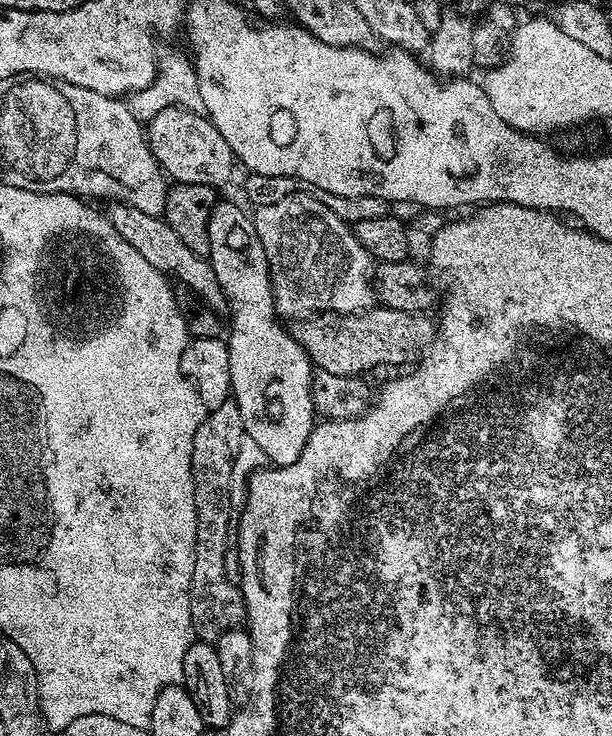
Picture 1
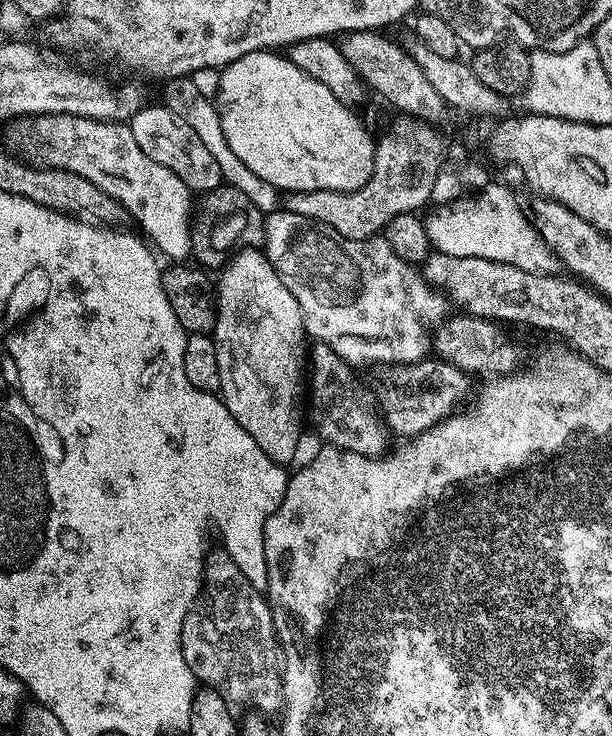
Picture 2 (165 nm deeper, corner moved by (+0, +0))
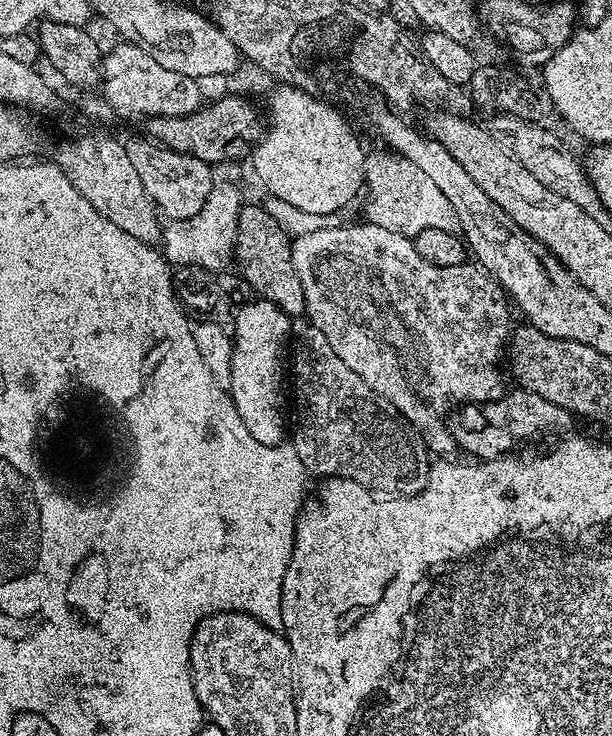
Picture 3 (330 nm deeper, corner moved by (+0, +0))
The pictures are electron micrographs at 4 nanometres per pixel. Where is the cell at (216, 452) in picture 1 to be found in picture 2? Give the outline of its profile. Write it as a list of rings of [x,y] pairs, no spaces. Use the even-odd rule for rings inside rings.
[[[217,546],[213,552],[211,549],[204,557],[200,594],[182,622],[180,645],[182,658],[186,658],[186,666],[190,666],[193,676],[201,685],[222,694],[226,701],[235,702],[237,705],[250,704],[246,706],[253,706],[264,714],[281,711],[284,702],[282,653],[274,630],[272,609],[268,606],[265,593],[248,581],[238,562],[234,562],[234,558],[223,546]]]

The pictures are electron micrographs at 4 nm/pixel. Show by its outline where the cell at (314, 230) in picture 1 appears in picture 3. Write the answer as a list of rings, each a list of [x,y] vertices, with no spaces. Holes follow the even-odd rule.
[[[371,222],[363,223],[345,228],[325,226],[292,240],[294,270],[298,270],[298,282],[302,282],[307,319],[326,334],[334,354],[366,386],[390,401],[416,427],[433,453],[448,454],[444,452],[454,448],[454,437],[446,423],[452,404],[463,400],[487,402],[501,391],[496,363],[501,363],[510,335],[509,301],[500,285],[475,263],[439,268],[414,250],[409,237]]]

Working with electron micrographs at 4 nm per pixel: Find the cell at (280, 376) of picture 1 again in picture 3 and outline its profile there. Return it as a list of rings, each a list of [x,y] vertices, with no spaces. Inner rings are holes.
[[[259,298],[253,301],[253,304],[251,302],[241,304],[234,313],[232,328],[230,324],[232,337],[230,395],[238,410],[238,418],[242,418],[246,430],[250,430],[250,434],[258,438],[260,444],[279,444],[286,436],[286,428],[284,432],[286,341],[293,331],[294,324],[274,302]]]

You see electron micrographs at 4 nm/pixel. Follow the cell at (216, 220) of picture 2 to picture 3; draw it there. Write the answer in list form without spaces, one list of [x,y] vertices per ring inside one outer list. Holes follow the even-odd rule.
[[[245,203],[241,207],[236,226],[234,268],[259,299],[274,302],[290,318],[305,315],[302,282],[298,282],[298,270],[294,270],[292,240],[259,203]]]

